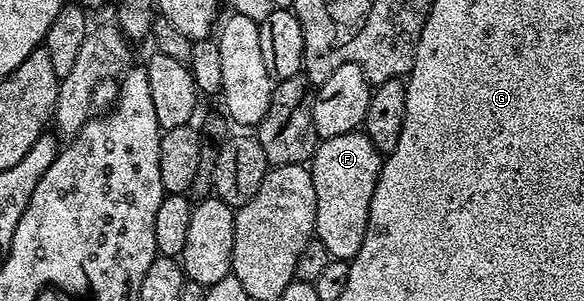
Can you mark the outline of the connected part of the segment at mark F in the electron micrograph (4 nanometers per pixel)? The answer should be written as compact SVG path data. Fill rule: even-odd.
M366 133L342 134L320 141L315 156L309 163L313 176L313 192L317 192L317 220L315 221L315 237L329 248L332 259L350 260L357 256L361 244L365 240L365 232L369 224L369 204L373 200L373 192L377 188L379 173L383 167L384 155L367 138Z

